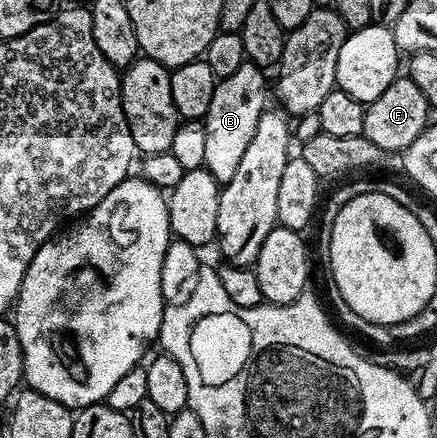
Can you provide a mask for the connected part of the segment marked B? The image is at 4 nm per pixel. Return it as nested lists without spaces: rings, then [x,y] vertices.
[[[247,60],[242,63],[232,76],[221,79],[215,85],[212,92],[212,104],[208,104],[208,112],[205,116],[206,137],[204,151],[204,168],[220,184],[232,180],[236,167],[240,165],[240,159],[256,132],[256,124],[260,120],[262,111],[267,109],[266,102],[266,78],[263,67],[255,66]]]

